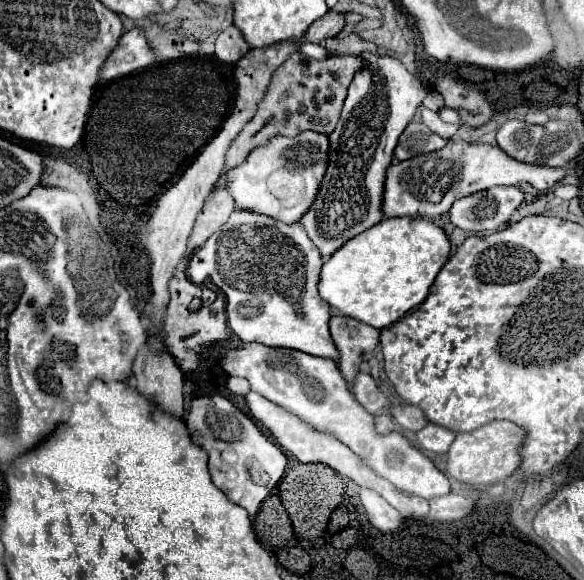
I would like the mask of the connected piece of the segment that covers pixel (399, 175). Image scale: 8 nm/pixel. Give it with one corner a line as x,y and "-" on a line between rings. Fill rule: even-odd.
450,140
450,146
442,152
422,154
404,162
392,162
386,170
386,184
382,196
382,212
386,218
408,216
408,218
436,218
448,214
454,200
470,196
492,186
518,186
522,182
532,184
536,190
554,186
564,176
562,168
530,166
502,154
498,146
490,144
468,144
-
420,204
420,214
418,214

